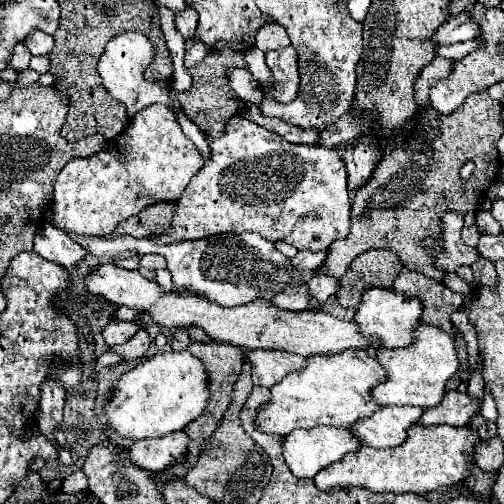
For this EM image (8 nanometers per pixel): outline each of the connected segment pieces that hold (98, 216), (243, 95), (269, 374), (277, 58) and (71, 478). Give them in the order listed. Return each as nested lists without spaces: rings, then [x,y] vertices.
[[[149,105],[147,109],[133,115],[129,123],[123,127],[121,135],[107,141],[103,151],[91,157],[71,159],[71,163],[67,163],[61,169],[53,187],[53,193],[55,193],[53,225],[61,231],[73,231],[79,235],[93,235],[93,237],[111,235],[121,221],[137,215],[145,207],[155,203],[177,201],[183,195],[189,179],[199,171],[199,167],[203,167],[203,163],[205,161],[197,151],[197,147],[193,145],[193,141],[189,141],[183,135],[175,113],[163,105]]]
[[[231,69],[227,71],[227,79],[231,89],[237,93],[237,97],[245,103],[261,103],[263,95],[257,91],[259,83],[253,79],[249,69]]]
[[[243,351],[245,359],[253,365],[253,383],[257,387],[271,389],[287,373],[305,369],[307,359],[299,355],[287,355],[285,351]]]
[[[289,45],[279,51],[267,51],[267,65],[271,69],[273,79],[269,85],[261,87],[263,95],[275,99],[277,103],[289,103],[291,99],[295,99],[295,83],[299,83],[295,49]]]
[[[82,470],[76,471],[63,480],[62,491],[64,493],[78,493],[87,491],[88,479]]]

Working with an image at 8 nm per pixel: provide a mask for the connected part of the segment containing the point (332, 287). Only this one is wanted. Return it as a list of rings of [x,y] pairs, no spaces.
[[[315,273],[311,279],[309,279],[309,289],[313,293],[313,299],[315,303],[323,303],[327,301],[331,295],[337,293],[339,289],[339,279],[331,277],[331,275],[325,275],[325,273]]]

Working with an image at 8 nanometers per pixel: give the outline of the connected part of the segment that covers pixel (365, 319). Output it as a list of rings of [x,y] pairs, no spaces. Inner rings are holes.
[[[375,287],[363,293],[363,299],[357,307],[353,321],[361,323],[367,335],[379,335],[379,339],[383,339],[385,349],[395,349],[395,347],[407,347],[415,341],[413,331],[421,325],[421,313],[423,313],[423,303],[419,299],[407,297],[393,289]]]

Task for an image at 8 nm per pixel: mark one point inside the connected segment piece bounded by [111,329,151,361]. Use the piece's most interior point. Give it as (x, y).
(135, 348)

